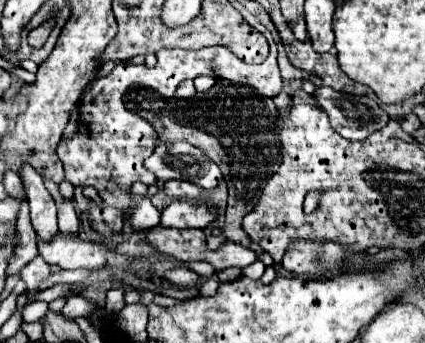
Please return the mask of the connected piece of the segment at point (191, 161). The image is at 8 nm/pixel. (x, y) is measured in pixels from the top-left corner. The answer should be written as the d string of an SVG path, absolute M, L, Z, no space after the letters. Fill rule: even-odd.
M158 143L152 157L146 159L150 169L160 181L184 179L202 189L214 189L222 181L218 165L190 143Z

